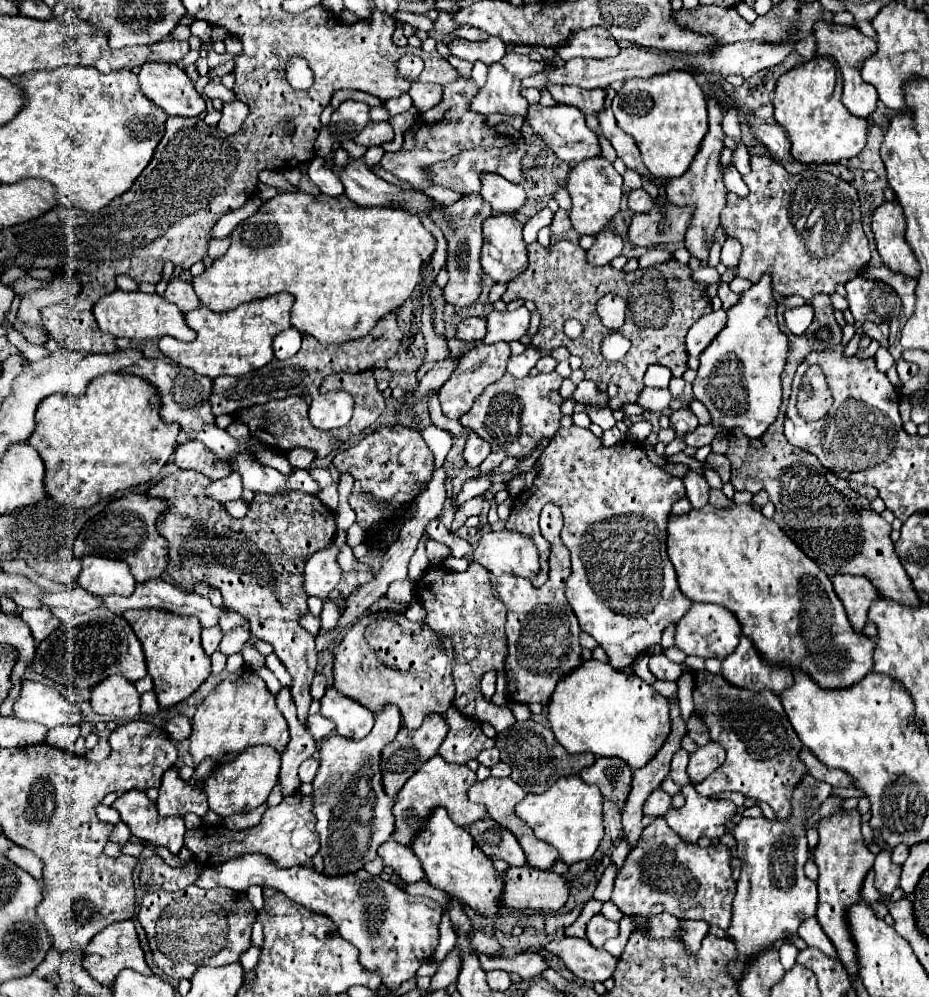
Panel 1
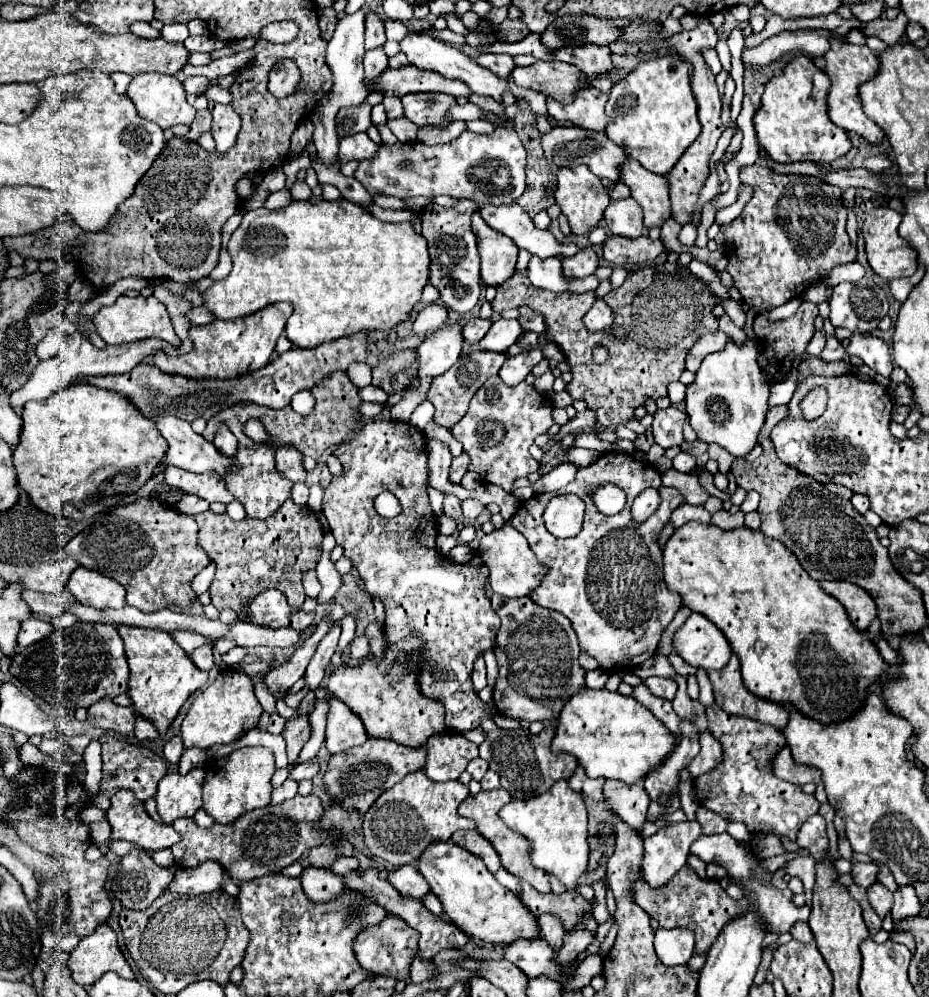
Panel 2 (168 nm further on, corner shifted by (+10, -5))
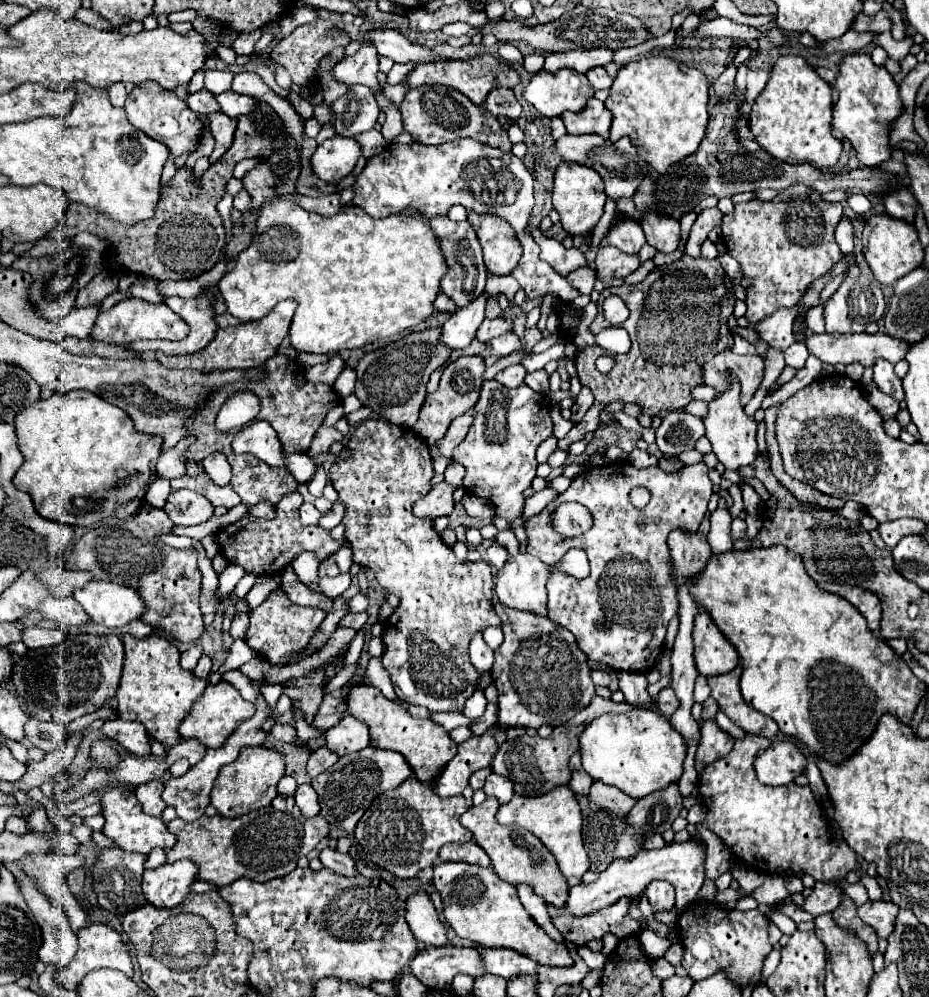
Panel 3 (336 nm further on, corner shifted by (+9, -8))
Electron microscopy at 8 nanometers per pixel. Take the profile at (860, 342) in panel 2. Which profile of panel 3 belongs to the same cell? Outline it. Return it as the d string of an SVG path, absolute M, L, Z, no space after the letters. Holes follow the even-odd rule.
M878 360L878 364L874 366L874 382L884 394L888 394L896 400L904 400L902 378L898 378L894 374L894 366L888 364L886 360Z

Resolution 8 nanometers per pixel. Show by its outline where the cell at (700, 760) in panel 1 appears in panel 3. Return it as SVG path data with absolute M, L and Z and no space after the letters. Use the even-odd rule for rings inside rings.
M706 720L700 728L702 738L700 738L700 746L696 752L696 760L704 762L704 764L712 764L718 758L726 756L732 746L734 746L734 738L730 734L726 734L716 720Z

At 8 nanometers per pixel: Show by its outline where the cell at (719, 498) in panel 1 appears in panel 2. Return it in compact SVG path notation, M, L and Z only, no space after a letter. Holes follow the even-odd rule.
M727 509L723 511L717 511L711 515L711 523L717 525L717 527L723 527L723 529L735 529L735 527L741 527L745 521L745 513L739 511L739 513L729 513Z

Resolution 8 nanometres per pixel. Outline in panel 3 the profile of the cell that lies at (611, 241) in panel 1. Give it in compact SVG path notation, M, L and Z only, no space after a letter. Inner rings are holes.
M578 268L574 272L570 272L566 276L566 280L570 282L572 288L576 288L580 294L590 294L594 290L594 282L596 282L596 274L592 268Z

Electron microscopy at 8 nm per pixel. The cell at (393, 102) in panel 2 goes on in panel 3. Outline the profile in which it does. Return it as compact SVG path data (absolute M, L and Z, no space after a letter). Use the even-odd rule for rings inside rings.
M400 82L400 84L384 84L384 94L386 94L396 106L400 106L402 96L404 96L408 90L410 90L410 86L408 86L406 82Z

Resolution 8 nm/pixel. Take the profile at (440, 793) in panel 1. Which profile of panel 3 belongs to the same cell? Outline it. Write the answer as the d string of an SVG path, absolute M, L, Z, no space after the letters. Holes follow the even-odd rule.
M412 776L402 786L374 798L354 830L354 840L360 846L362 860L372 862L398 878L414 878L420 870L434 864L442 844L464 844L472 840L468 828L464 828L458 820L470 806L472 802L464 796L440 798L430 786L420 784Z

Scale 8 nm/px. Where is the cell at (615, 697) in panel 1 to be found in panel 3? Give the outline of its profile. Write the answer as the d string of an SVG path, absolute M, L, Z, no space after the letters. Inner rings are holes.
M632 710L630 714L604 714L580 734L580 752L586 772L640 800L656 790L678 782L686 758L686 742L666 716L654 710Z

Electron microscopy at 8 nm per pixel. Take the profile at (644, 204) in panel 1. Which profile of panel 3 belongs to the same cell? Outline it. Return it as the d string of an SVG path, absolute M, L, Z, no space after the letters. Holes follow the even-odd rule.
M616 218L614 226L610 228L604 244L616 246L626 254L638 254L640 248L644 246L644 232L642 226L638 226L634 220L624 220L624 218Z

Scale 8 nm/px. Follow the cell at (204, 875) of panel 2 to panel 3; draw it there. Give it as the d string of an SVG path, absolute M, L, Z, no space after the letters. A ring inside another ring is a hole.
M190 860L164 862L154 870L146 870L142 876L142 892L146 900L156 908L174 908L186 894L190 894L190 884L194 882L198 866Z

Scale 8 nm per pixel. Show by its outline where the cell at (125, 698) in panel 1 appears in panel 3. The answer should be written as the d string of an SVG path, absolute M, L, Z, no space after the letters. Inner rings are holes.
M114 718L114 720L108 720L104 724L102 732L110 740L116 740L128 752L132 752L140 758L150 756L150 736L146 734L146 728L142 728L142 724L124 722L120 718Z

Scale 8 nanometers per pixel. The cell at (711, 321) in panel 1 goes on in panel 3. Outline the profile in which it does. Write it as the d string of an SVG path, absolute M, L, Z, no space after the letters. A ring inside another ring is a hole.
M720 352L704 364L702 374L704 382L718 392L730 388L730 376L736 376L742 390L740 400L742 406L746 406L764 378L764 360L760 356L738 356L734 352Z

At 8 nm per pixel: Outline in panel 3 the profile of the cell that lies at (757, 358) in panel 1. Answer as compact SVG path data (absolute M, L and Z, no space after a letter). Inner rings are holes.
M732 378L732 386L726 392L720 392L716 400L710 402L708 408L708 418L704 420L706 426L706 438L712 444L712 452L716 458L724 464L726 470L738 470L742 466L748 466L756 460L758 456L758 446L756 446L756 422L754 418L748 418L740 406L740 384L736 378Z

